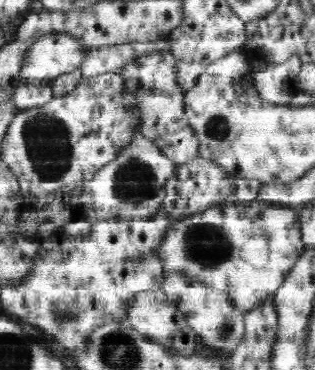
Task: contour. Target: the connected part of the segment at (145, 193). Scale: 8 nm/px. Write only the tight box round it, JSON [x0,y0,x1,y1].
[72,132,177,222]

